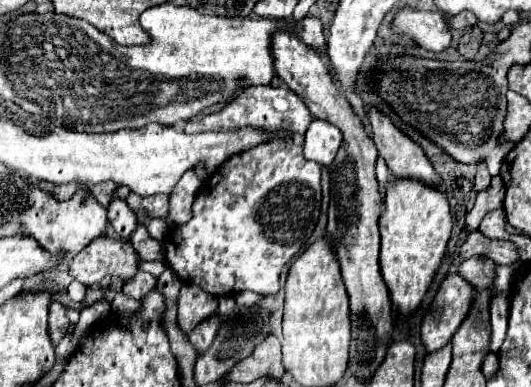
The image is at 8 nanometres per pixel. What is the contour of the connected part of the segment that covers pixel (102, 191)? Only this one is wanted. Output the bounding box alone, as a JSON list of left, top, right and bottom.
[91,182,119,206]

